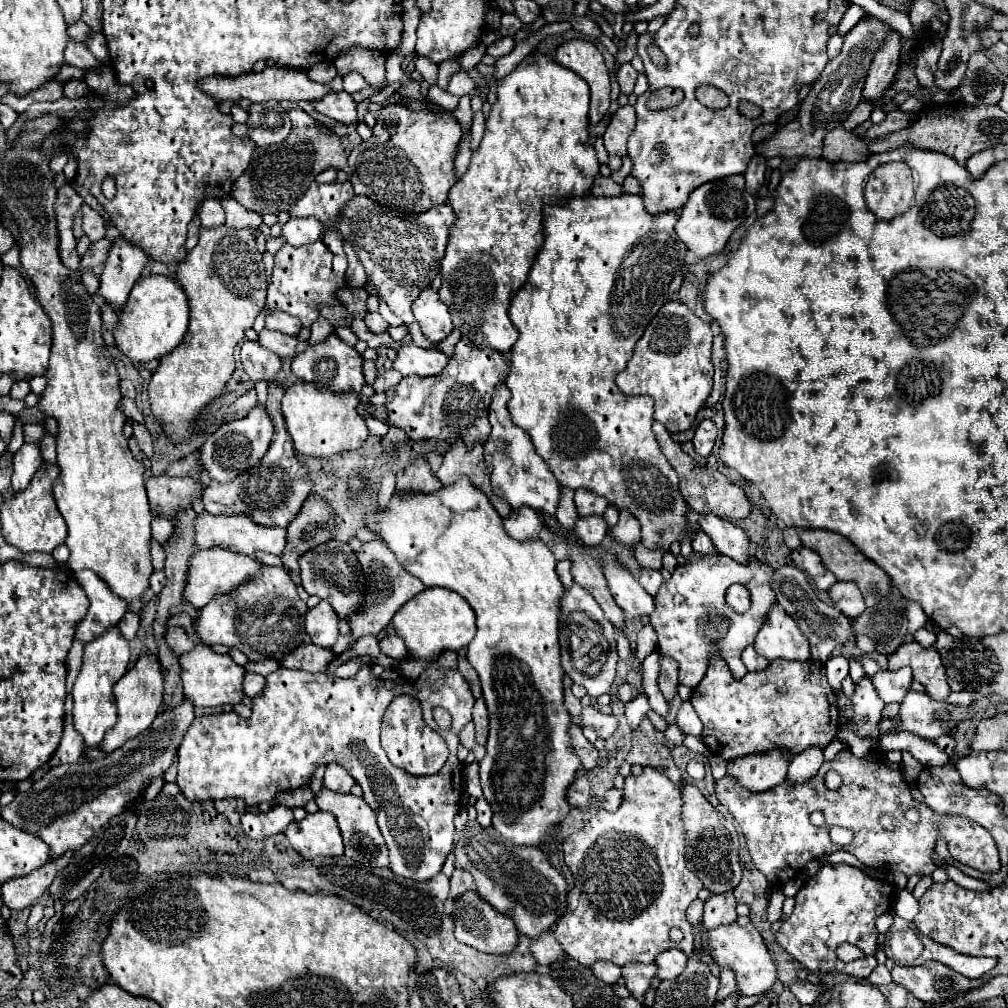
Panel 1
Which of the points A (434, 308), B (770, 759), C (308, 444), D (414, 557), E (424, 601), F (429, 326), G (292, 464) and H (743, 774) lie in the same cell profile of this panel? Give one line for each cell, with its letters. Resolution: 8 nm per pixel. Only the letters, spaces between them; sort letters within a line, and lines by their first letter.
A F
B H
C
D
E
G

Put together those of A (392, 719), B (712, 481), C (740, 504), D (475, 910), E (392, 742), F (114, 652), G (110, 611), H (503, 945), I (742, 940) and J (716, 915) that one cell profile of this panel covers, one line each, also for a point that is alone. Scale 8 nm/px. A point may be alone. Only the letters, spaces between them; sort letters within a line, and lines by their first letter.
A E
B C
D H
F
G
I
J

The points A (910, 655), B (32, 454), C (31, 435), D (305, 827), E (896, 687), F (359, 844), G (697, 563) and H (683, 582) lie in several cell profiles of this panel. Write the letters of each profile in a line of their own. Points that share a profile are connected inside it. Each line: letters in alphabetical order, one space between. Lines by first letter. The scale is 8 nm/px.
A
B
C
D
E
F
G H

